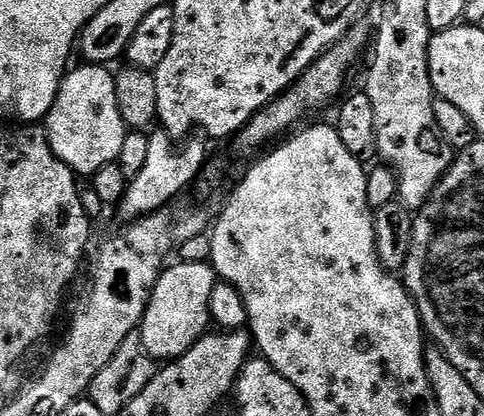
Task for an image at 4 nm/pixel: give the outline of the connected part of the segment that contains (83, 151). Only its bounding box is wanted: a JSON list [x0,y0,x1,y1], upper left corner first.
[43,65,127,176]

